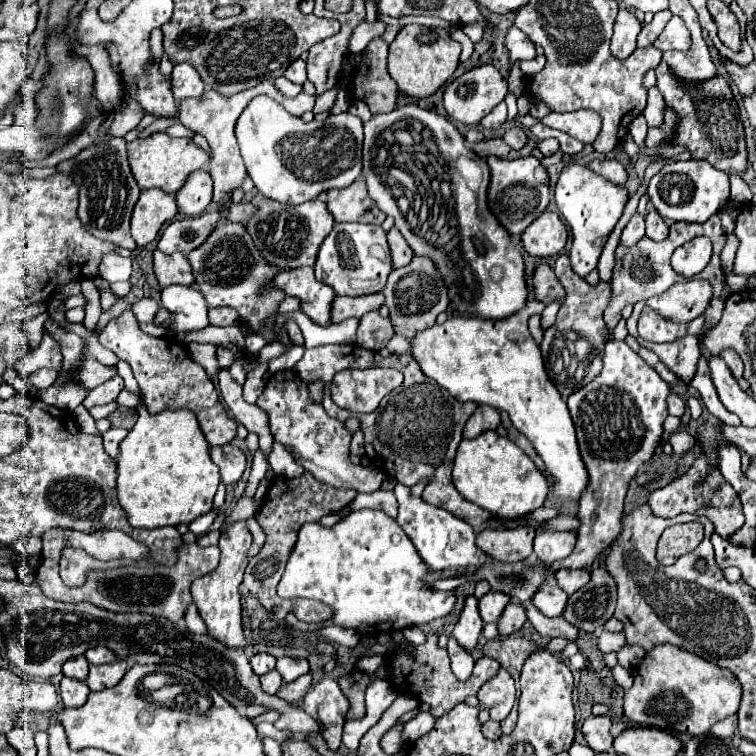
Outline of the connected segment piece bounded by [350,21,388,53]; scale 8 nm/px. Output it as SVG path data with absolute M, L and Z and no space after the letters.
M374 21L374 23L360 23L354 33L352 33L352 39L350 39L350 51L352 53L360 53L368 43L370 39L374 39L374 35L384 35L384 31L388 29L386 23L382 21Z

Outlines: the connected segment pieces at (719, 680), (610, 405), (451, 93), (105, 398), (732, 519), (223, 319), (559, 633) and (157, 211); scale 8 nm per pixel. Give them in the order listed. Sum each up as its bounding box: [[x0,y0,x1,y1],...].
[[624,645,742,735],[538,339,670,573],[444,65,508,125],[82,375,124,409],[648,453,744,537],[208,307,240,327],[526,603,578,643],[132,189,176,247]]

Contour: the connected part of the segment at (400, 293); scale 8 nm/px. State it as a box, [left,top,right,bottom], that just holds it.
[382,257,448,341]

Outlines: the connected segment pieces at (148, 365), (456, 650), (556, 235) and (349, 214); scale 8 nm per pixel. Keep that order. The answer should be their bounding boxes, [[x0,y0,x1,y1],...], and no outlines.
[[98,309,236,445],[446,637,474,679],[522,209,568,257],[326,177,386,225]]

